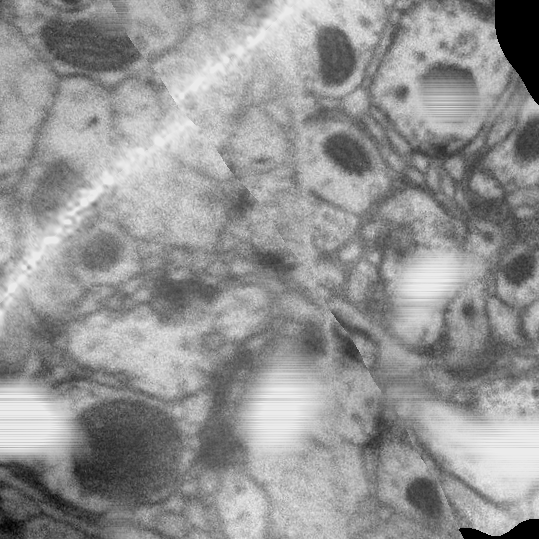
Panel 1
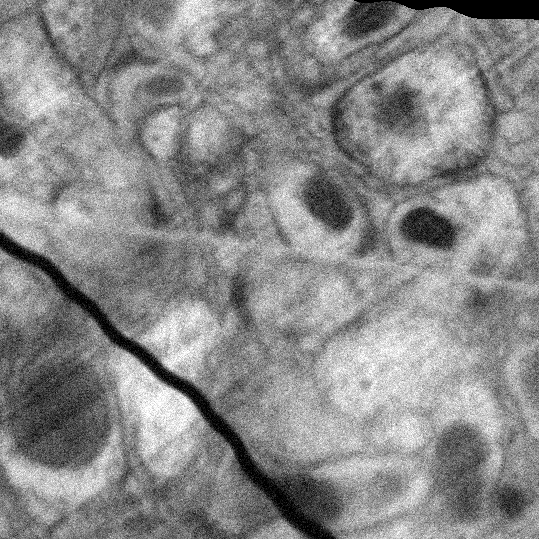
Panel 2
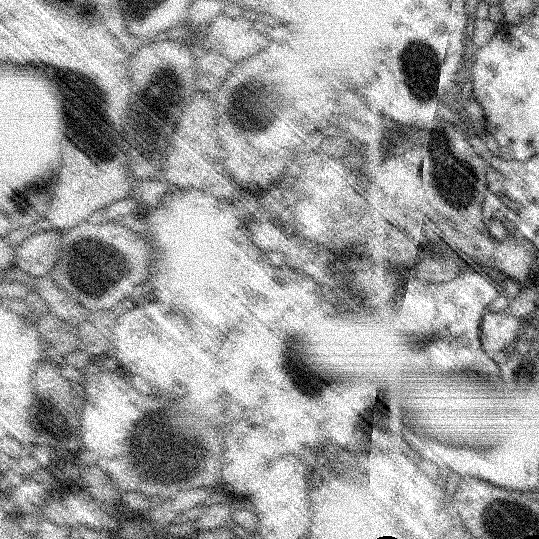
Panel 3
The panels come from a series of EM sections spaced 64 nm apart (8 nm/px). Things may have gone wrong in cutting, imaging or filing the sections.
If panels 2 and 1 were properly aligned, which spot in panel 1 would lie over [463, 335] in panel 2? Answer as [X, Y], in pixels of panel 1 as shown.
[217, 27]

